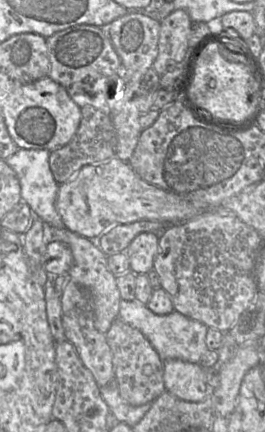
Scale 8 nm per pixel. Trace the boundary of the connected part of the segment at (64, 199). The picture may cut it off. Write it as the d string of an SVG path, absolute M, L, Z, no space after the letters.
M116 156L83 166L68 181L59 185L56 197L56 209L65 228L89 240L97 240L104 232L117 225L142 220L177 224L211 208L217 207L196 207L192 202L146 182L128 162Z

